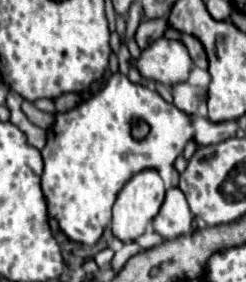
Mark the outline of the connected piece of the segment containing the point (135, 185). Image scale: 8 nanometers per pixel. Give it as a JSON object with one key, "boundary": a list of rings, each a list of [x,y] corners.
{"boundary":[[[142,170],[136,176],[132,176],[126,186],[120,190],[114,208],[112,208],[112,232],[118,240],[122,242],[132,242],[138,236],[144,234],[144,230],[148,228],[148,224],[154,220],[154,216],[158,214],[162,202],[166,196],[166,186],[164,180],[160,178],[160,174],[156,170]]]}

